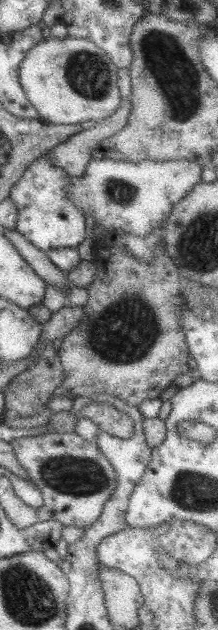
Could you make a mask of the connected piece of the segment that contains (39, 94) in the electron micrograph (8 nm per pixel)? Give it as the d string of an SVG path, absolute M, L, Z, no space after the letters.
M48 37L29 48L18 68L18 82L28 102L38 111L38 118L52 124L79 124L82 121L97 122L110 116L120 106L121 100L116 87L116 65L88 39L76 37Z

